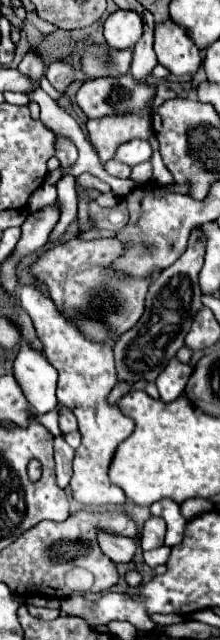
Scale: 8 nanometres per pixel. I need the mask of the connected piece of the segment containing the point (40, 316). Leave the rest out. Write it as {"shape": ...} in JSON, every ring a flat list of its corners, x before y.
{"shape":[[23,286,19,290,19,300,23,310,33,320,37,338,45,346,47,360,59,372,59,386,57,386,57,400,71,408,77,416,79,432,81,432,81,446,75,450,73,460,73,476,71,476,71,492,73,498,89,504,89,506,103,506,103,504,123,504,125,494,119,486,115,486,109,476,109,464,115,456,117,446,135,430,135,422,125,418,117,404,109,404,107,396,117,384,115,378,115,362,113,362,113,348,109,344,99,344,93,340,83,338,77,326,63,318,49,296,43,296,33,286]]}

